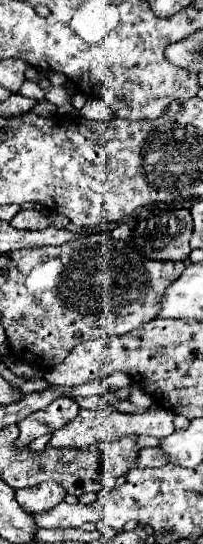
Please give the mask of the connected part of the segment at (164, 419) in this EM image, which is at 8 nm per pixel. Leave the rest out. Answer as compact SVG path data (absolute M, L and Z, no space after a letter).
M103 406L103 408L97 408L97 410L81 410L79 416L69 424L69 426L63 426L61 430L57 430L47 448L75 448L75 450L89 450L91 446L95 446L97 438L99 436L99 442L115 442L119 438L125 438L125 436L139 436L139 434L149 434L149 436L167 436L171 434L171 430L175 430L173 426L173 414L163 410L163 408L155 408L155 410L145 410L145 412L137 412L137 414L121 414L117 412L113 406Z

